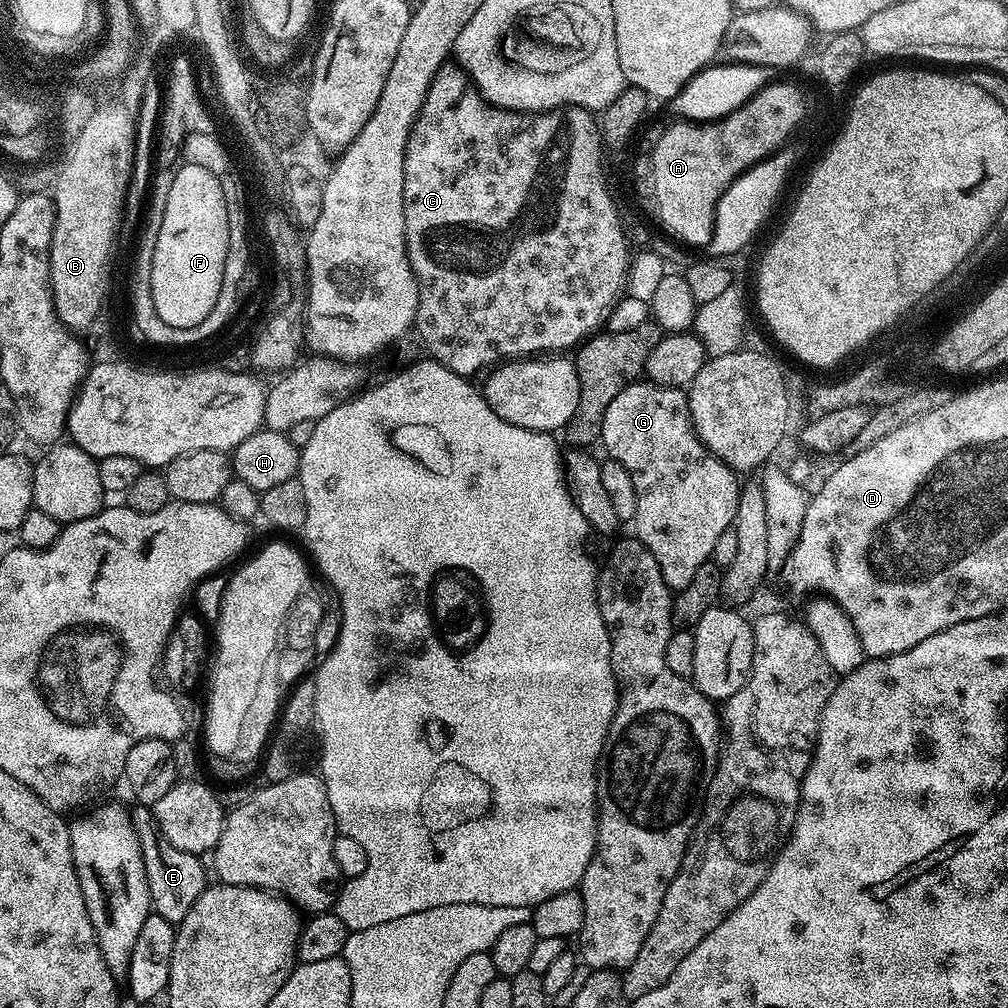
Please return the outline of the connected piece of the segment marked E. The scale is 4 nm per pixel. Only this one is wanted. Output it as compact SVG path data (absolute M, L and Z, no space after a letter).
M136 806L131 809L134 830L142 846L142 862L146 866L146 882L152 899L152 912L166 918L173 926L179 926L182 918L190 914L190 906L204 893L206 873L204 861L195 852L178 850L171 842L166 842L166 834L156 821L156 813L151 807Z

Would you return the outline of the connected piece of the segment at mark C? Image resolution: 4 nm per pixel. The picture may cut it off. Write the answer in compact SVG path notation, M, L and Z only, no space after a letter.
M445 66L436 75L406 142L404 237L408 247L408 261L418 282L415 335L420 335L420 340L428 351L425 353L431 359L446 366L454 374L472 378L475 377L475 372L483 373L501 358L528 358L533 354L552 354L555 353L552 352L555 348L571 349L593 335L607 321L613 304L625 287L630 251L628 252L626 236L616 228L608 197L603 196L598 186L596 152L600 134L593 113L583 108L563 107L531 116L491 107L476 94L462 97L456 104L455 71L457 72L455 67Z

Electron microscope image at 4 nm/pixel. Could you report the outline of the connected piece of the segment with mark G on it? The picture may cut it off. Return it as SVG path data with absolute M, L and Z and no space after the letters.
M637 382L626 387L610 402L606 418L602 418L599 443L604 444L607 455L616 460L630 474L636 495L635 539L641 540L658 558L662 578L669 588L679 590L694 579L698 566L712 560L714 542L718 534L733 527L741 481L731 466L723 464L708 451L692 424L688 393L682 388L671 388L662 382Z

